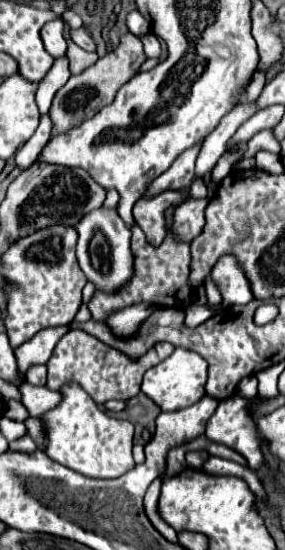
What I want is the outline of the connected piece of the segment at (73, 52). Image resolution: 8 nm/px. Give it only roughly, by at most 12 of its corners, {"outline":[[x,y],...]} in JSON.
{"outline":[[64,21],[66,55],[71,74],[80,74],[99,59],[70,40],[70,26]]}

